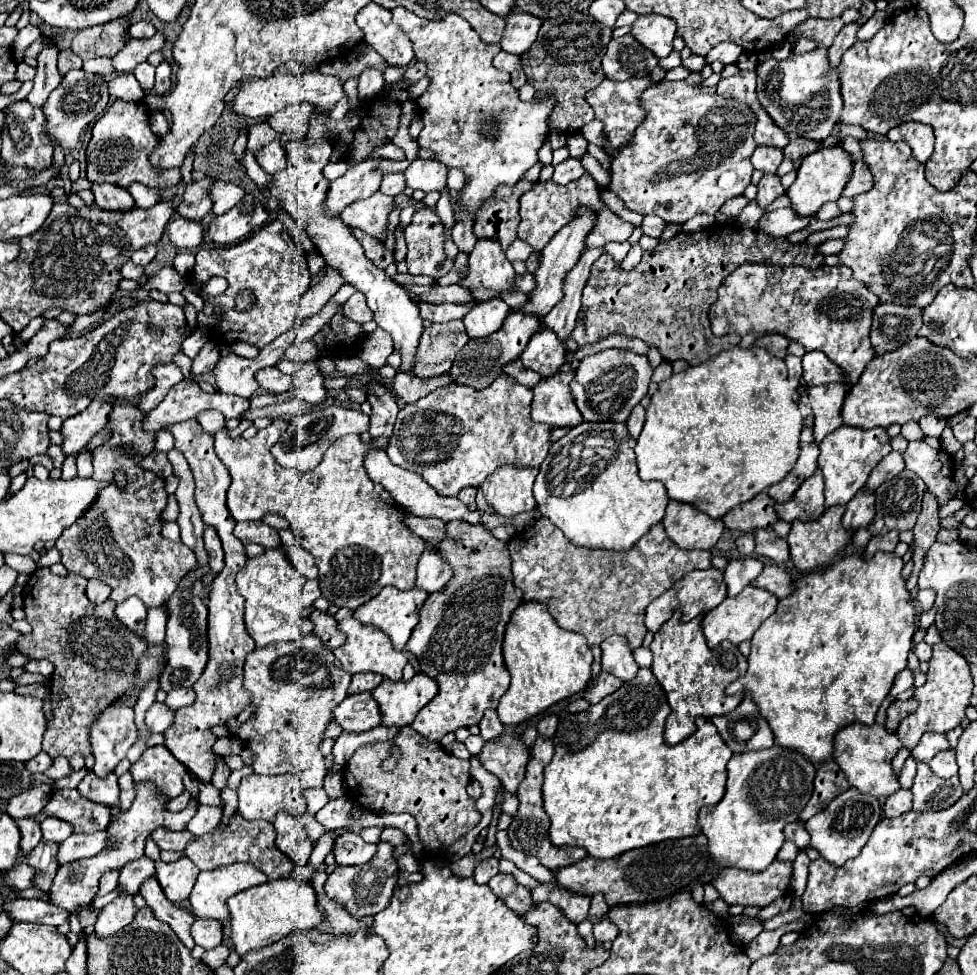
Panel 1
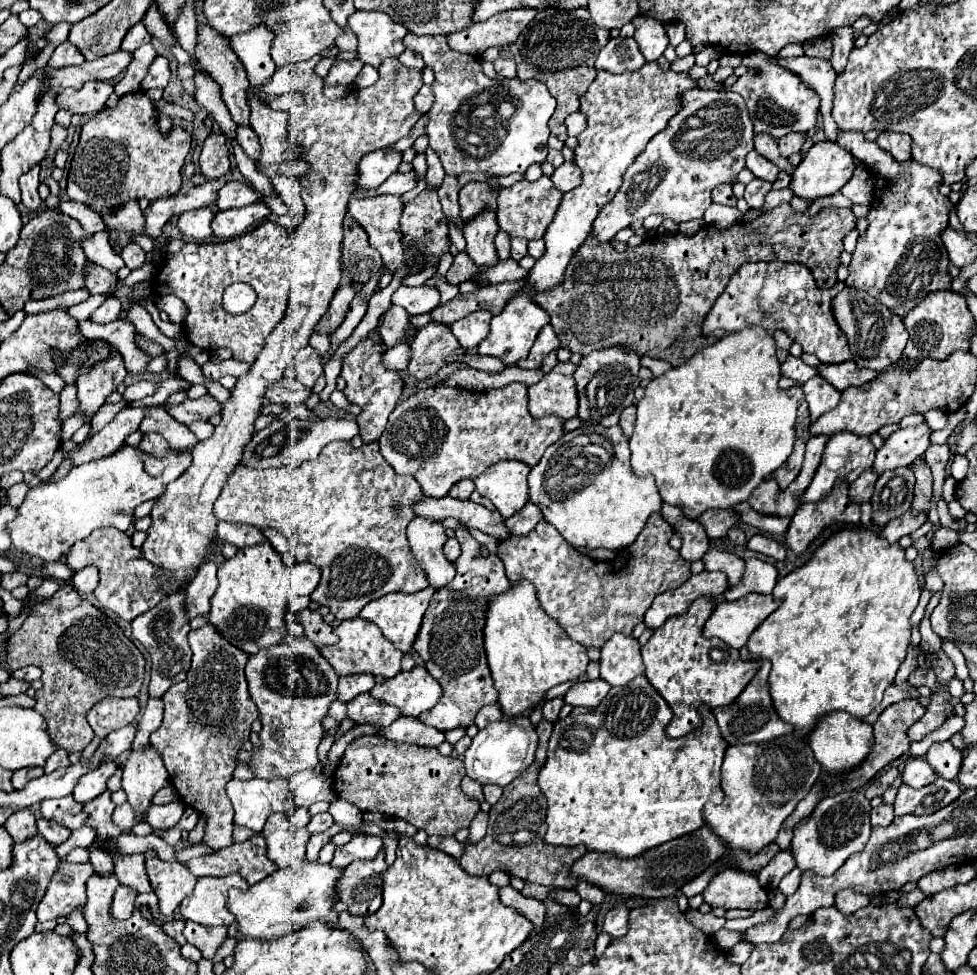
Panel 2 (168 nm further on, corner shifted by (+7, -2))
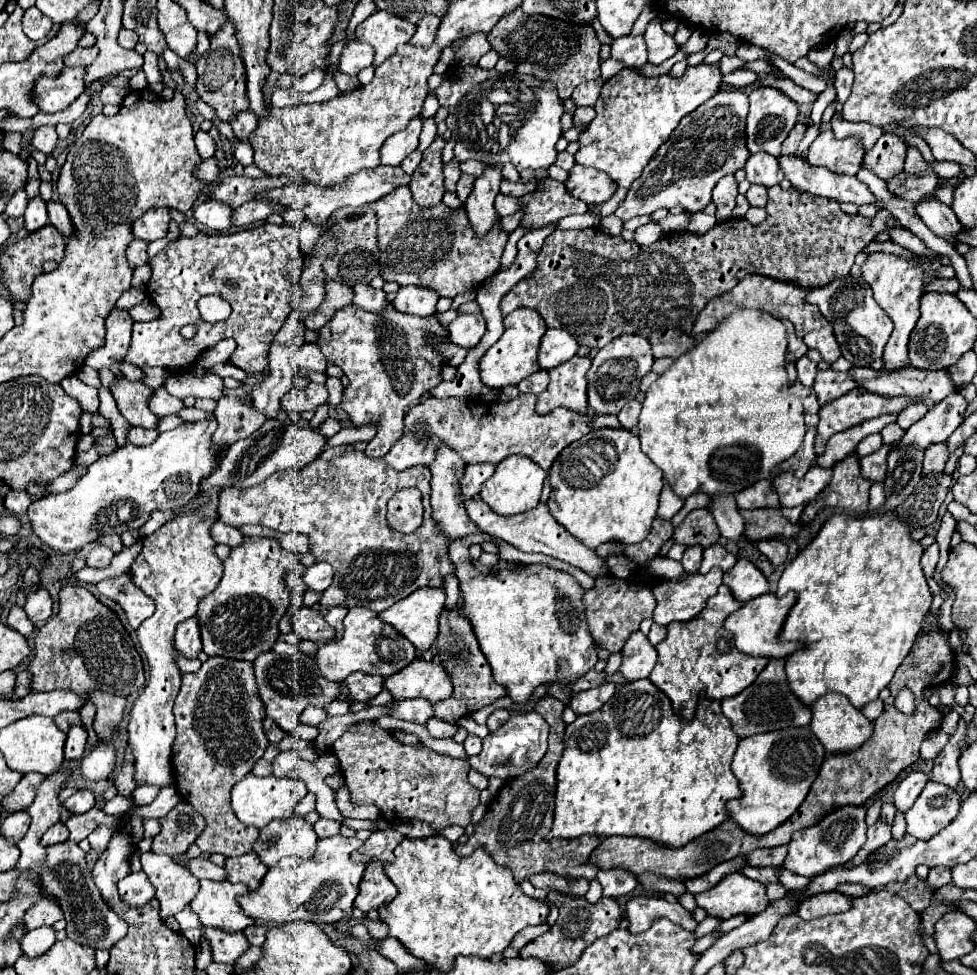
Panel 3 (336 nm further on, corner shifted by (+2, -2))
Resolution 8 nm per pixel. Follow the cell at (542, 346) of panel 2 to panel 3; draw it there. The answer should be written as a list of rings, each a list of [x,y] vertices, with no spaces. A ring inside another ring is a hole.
[[[548,329],[542,337],[542,345],[540,345],[540,355],[538,355],[538,363],[542,369],[552,369],[558,367],[562,363],[566,363],[568,359],[572,359],[578,351],[578,341],[562,329]]]

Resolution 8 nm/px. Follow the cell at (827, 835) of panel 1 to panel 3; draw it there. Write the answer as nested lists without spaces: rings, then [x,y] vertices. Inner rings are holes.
[[[842,807],[836,809],[832,815],[824,817],[818,825],[796,831],[792,835],[792,841],[788,843],[788,855],[784,867],[796,875],[816,877],[830,867],[844,865],[858,853],[858,847],[862,847],[862,843],[866,841],[868,827],[864,817],[866,817],[866,807]]]

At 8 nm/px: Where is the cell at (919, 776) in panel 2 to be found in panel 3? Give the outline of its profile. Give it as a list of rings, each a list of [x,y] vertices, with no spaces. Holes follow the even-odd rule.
[[[910,771],[910,773],[898,783],[898,789],[896,789],[896,793],[894,793],[894,807],[896,807],[898,811],[906,813],[906,811],[914,805],[916,797],[920,795],[920,791],[922,791],[922,787],[924,787],[926,783],[928,783],[928,775],[926,775],[926,773],[922,773],[922,771]]]

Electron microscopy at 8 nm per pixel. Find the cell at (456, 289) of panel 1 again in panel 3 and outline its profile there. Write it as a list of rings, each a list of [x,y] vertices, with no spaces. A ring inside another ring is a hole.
[[[400,287],[394,303],[394,309],[400,313],[410,313],[418,317],[428,317],[436,313],[438,297],[434,291],[426,291],[420,287]]]

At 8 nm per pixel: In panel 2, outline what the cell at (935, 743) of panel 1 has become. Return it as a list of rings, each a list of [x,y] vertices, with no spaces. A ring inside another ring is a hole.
[[[949,741],[943,743],[933,743],[927,751],[927,763],[935,767],[939,777],[943,779],[957,779],[959,767],[961,767],[961,751],[955,749]]]

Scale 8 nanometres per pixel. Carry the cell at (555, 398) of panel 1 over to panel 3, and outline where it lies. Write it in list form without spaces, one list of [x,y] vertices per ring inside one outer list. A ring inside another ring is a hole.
[[[578,355],[550,369],[548,389],[538,395],[536,411],[540,415],[546,415],[556,407],[572,407],[574,411],[586,411],[588,409],[588,399],[586,399],[588,369],[590,369],[590,357],[578,357]]]

